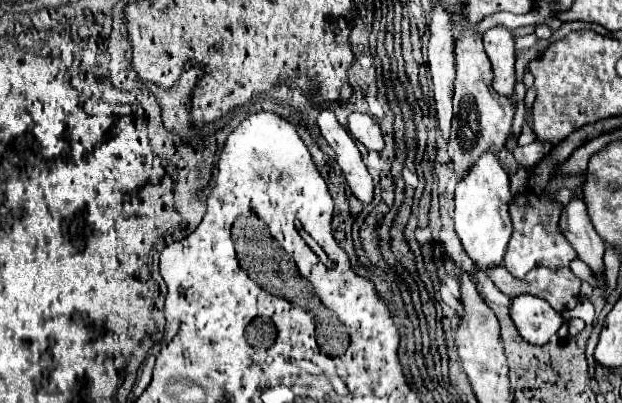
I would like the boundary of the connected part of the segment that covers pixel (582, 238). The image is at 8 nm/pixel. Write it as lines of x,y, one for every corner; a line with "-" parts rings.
571,196
569,204
563,208
559,230
571,242
577,256
589,264
589,268
597,274
599,280
603,280
605,242
595,232
585,208
585,202
579,196

